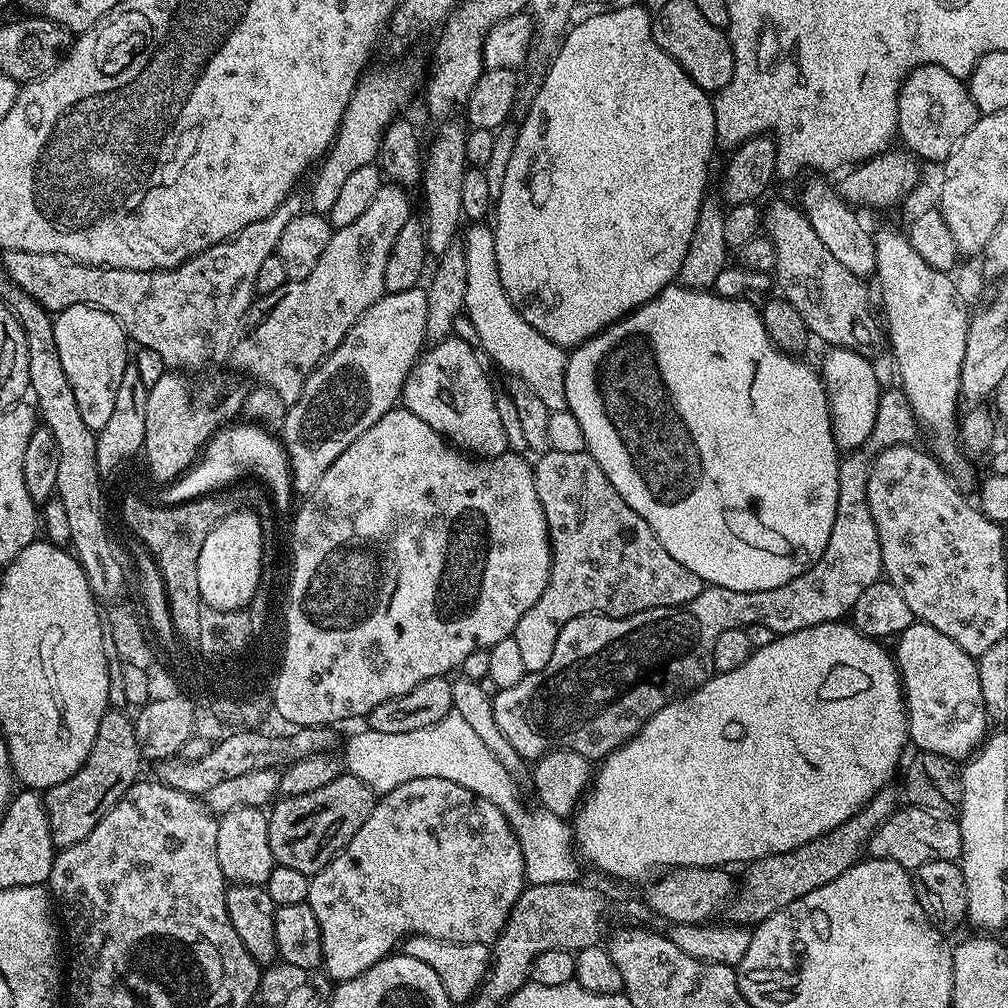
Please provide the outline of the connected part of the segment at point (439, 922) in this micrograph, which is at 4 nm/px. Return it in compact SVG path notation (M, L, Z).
M414 778L414 782L402 782L402 786L383 793L377 799L370 818L362 822L358 834L350 838L348 845L321 872L311 877L306 902L310 910L314 910L314 918L318 920L318 930L322 930L323 971L328 971L332 982L339 982L358 978L358 974L366 974L370 966L393 955L407 936L429 936L446 942L478 942L491 945L504 928L504 923L512 913L514 902L518 902L525 887L522 846L514 830L509 826L506 814L502 814L502 810L498 810L494 802L486 802L486 798L478 798L473 792L466 790L466 786L458 786L458 782L446 782L446 778Z

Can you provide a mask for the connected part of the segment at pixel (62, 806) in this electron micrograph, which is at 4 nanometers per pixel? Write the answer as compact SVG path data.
M109 710L104 713L102 722L98 722L98 734L94 734L94 746L86 754L86 762L66 782L47 789L43 793L46 814L50 818L52 841L57 849L68 848L74 842L82 842L102 818L130 790L130 786L141 779L140 764L142 757L136 725L131 715L124 710Z

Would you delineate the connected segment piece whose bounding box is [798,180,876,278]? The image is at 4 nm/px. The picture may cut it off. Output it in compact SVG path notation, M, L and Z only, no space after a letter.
M808 180L804 184L804 189L800 192L799 207L807 216L810 226L814 226L814 234L822 238L826 245L826 250L834 254L834 259L846 266L855 276L868 278L876 270L876 242L873 233L864 229L864 224L859 220L857 209L851 204L837 196L835 187L824 180Z

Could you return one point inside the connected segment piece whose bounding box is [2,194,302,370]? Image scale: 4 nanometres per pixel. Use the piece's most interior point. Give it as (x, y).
(191, 315)

